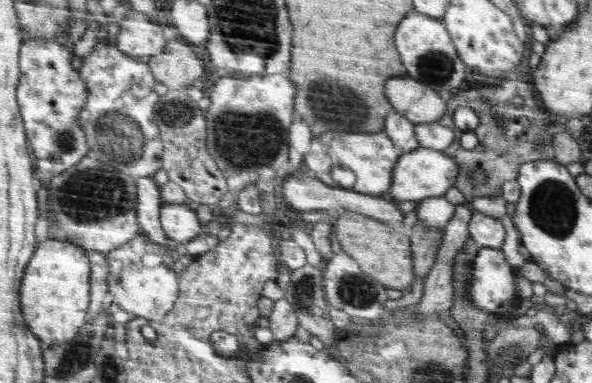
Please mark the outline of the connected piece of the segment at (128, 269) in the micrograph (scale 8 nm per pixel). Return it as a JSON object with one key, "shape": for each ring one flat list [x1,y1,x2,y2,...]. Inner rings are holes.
{"shape":[[143,233,138,238,132,239,126,246,110,251,108,260,110,260,110,291,113,295,111,299,117,307,132,316,146,317,152,321,164,320,168,314,175,310,176,304,180,299,181,289,178,271,174,269,176,267,176,259,170,253,169,248,152,241,150,236]]}

